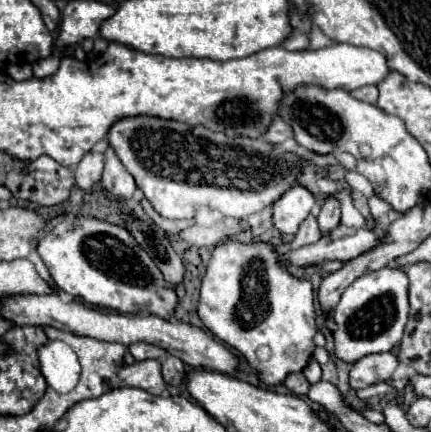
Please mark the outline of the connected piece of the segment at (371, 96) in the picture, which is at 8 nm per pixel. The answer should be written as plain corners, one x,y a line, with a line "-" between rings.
366,85
366,87
354,89
352,91
352,97
362,99
362,101
368,101
368,103
376,103
378,101
378,87
376,85

